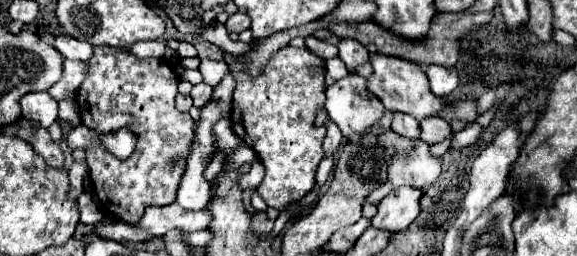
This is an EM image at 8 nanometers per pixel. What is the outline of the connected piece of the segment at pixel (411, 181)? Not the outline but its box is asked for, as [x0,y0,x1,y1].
[368,131,442,205]

